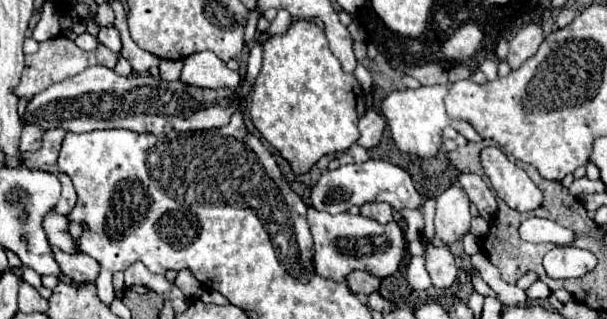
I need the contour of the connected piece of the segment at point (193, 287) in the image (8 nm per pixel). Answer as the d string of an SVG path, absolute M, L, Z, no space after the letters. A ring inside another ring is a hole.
M183 269L179 271L177 279L175 279L175 285L191 299L199 299L199 295L203 293L203 285L193 277L193 273L189 269Z

